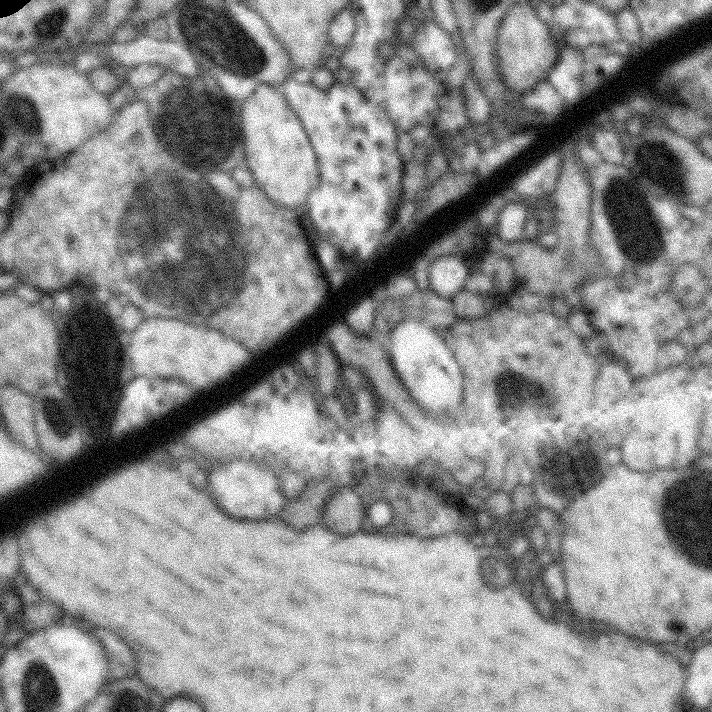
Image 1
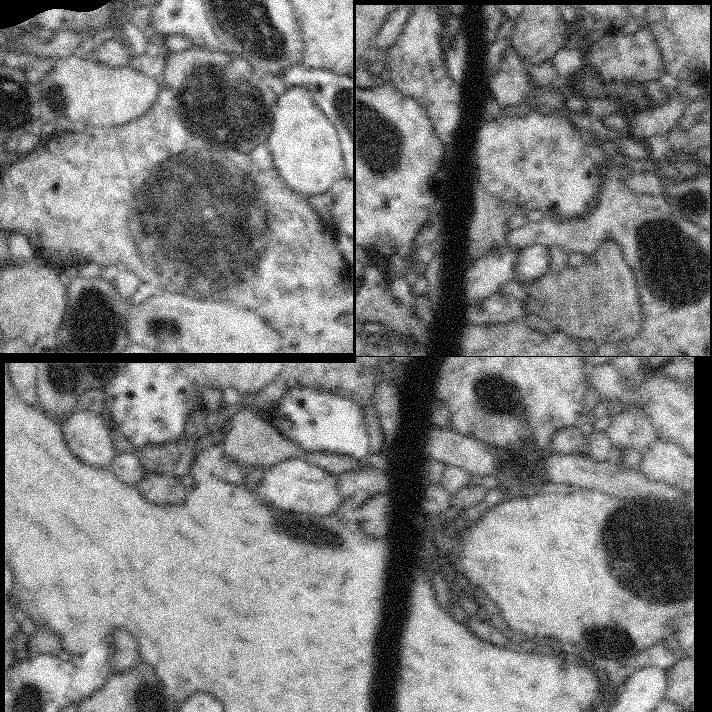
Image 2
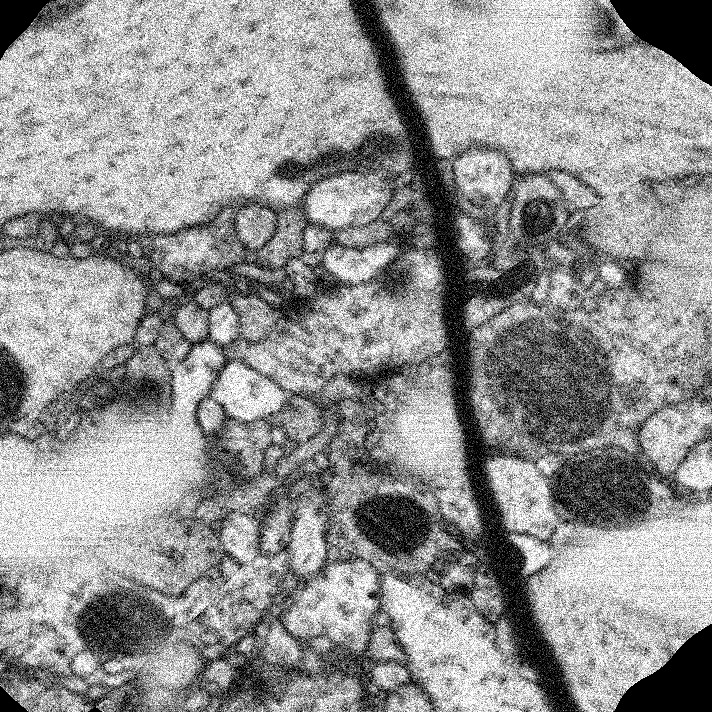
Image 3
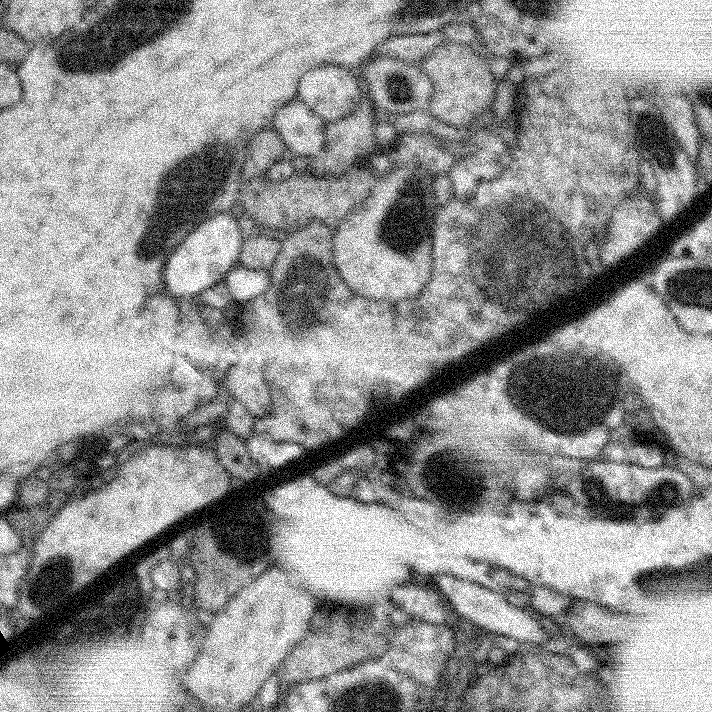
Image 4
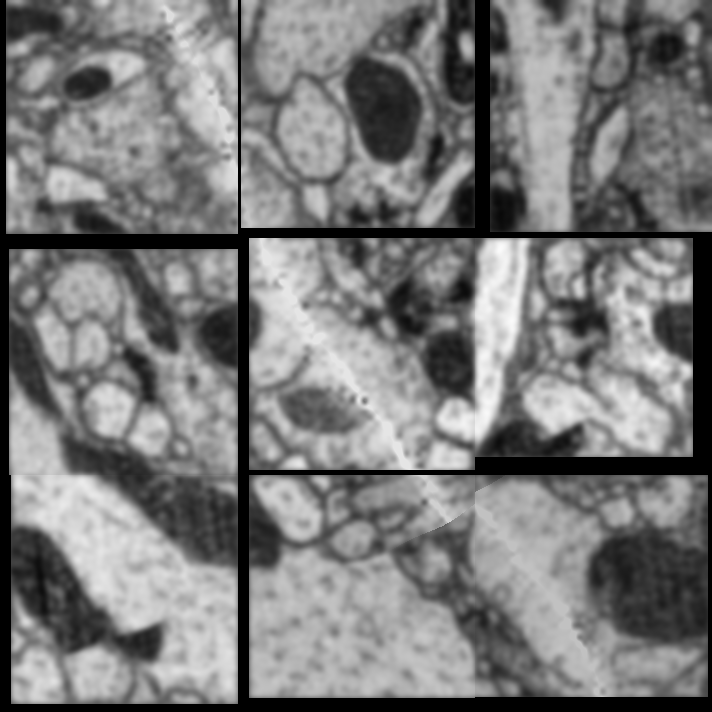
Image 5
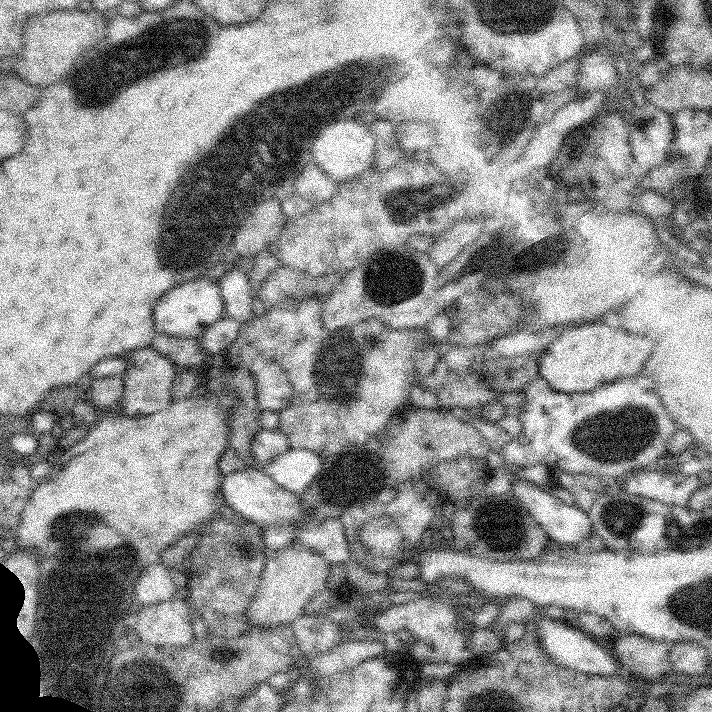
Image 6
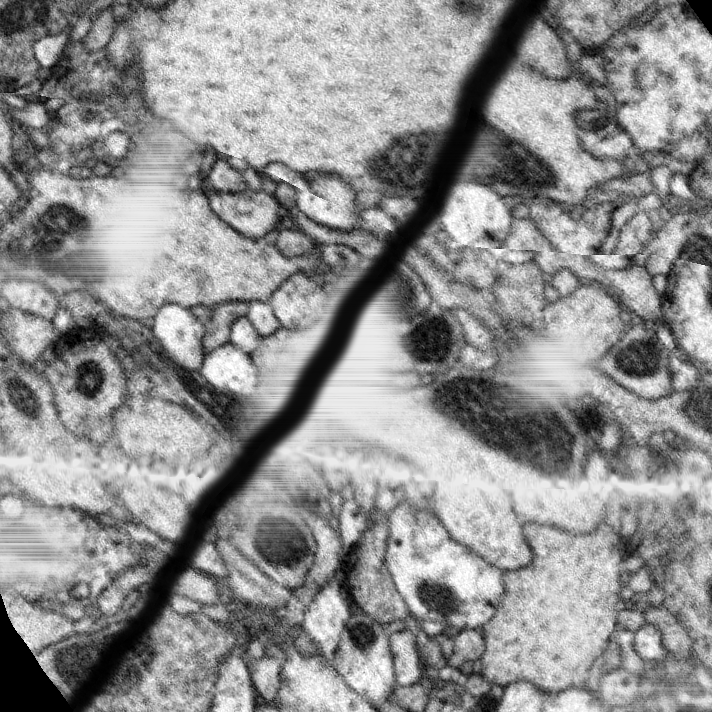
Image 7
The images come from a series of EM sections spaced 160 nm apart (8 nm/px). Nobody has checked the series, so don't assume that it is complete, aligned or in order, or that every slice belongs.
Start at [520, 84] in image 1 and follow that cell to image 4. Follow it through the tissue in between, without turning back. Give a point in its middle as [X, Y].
[592, 623]

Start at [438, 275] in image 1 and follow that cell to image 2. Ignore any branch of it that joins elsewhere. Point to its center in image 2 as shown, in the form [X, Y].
[480, 280]

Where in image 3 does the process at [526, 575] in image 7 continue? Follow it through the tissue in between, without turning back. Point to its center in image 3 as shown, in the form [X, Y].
[596, 659]

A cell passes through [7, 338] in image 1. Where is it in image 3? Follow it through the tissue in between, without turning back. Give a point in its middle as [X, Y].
[623, 221]

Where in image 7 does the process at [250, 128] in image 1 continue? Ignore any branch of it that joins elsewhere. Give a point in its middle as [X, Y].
[476, 516]

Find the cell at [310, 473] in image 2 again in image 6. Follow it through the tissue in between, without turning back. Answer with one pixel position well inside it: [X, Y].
[187, 311]

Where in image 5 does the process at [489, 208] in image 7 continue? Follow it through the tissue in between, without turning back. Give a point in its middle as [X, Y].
[109, 406]

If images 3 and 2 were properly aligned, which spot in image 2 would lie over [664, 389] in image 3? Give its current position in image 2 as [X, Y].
[115, 146]

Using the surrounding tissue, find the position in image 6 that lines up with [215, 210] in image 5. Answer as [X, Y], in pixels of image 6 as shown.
[556, 239]

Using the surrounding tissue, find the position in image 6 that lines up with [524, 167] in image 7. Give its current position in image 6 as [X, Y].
[331, 93]

